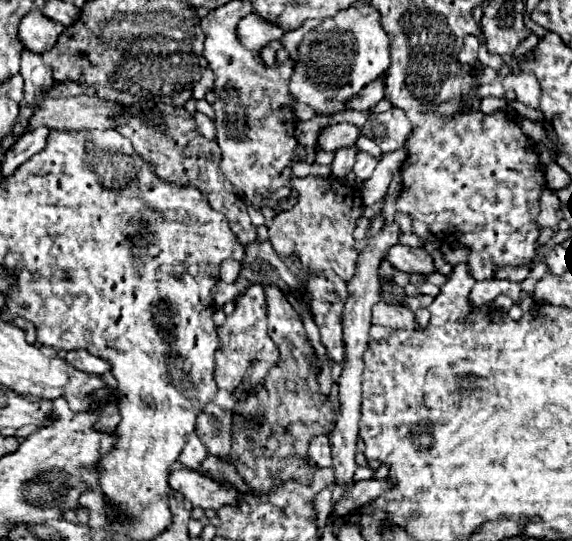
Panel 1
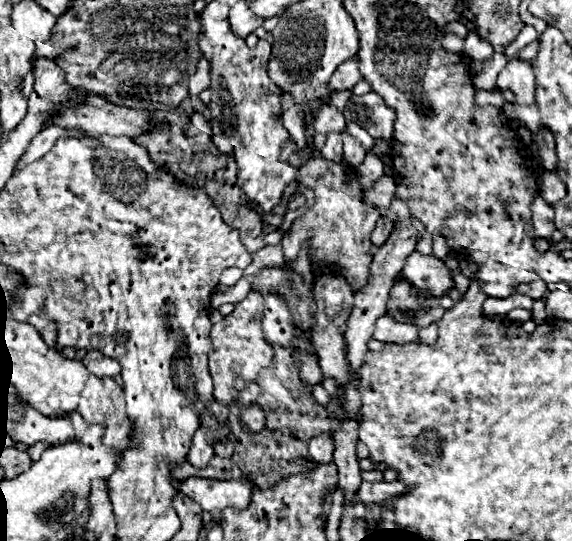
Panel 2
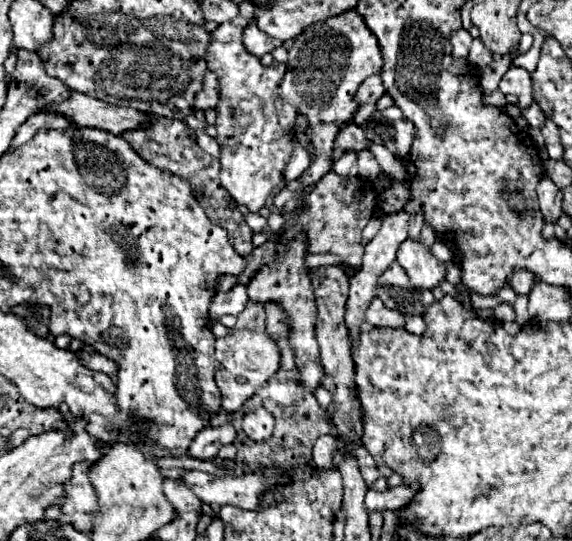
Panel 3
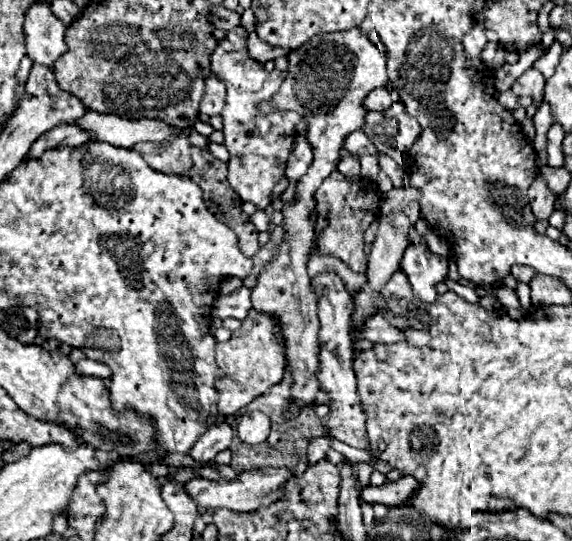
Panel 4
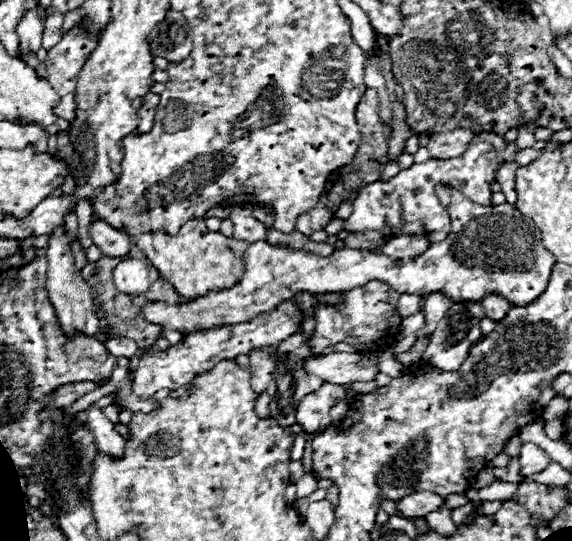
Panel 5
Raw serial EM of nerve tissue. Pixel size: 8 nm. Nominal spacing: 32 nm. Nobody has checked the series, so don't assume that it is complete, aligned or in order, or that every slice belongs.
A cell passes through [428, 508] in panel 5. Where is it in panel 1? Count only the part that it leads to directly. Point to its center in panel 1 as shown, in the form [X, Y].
[551, 216]

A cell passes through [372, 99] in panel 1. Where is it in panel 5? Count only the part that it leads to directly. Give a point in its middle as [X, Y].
[494, 308]

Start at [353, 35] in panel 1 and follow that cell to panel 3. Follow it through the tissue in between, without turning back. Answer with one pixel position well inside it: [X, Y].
[327, 64]

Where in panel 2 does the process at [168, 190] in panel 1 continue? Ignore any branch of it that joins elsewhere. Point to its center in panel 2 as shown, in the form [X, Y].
[120, 261]

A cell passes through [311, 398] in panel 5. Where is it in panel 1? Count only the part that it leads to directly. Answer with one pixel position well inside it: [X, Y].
[410, 260]

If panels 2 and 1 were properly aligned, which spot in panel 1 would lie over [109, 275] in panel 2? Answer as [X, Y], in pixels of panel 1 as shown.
[99, 273]

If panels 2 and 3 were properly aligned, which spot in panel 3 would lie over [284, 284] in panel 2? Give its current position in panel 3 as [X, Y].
[281, 284]

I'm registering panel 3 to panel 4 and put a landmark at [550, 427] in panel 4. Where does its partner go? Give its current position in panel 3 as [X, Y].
[556, 441]

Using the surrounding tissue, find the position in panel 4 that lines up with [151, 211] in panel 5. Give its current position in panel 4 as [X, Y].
[197, 392]

